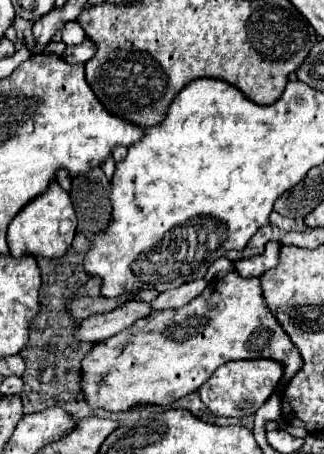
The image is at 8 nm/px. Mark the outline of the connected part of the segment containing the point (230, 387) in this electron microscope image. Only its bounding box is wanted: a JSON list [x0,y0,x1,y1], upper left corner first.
[199,358,283,416]

